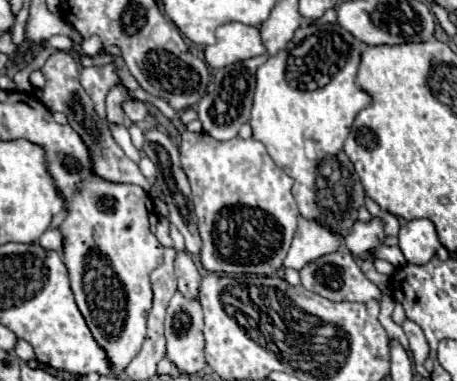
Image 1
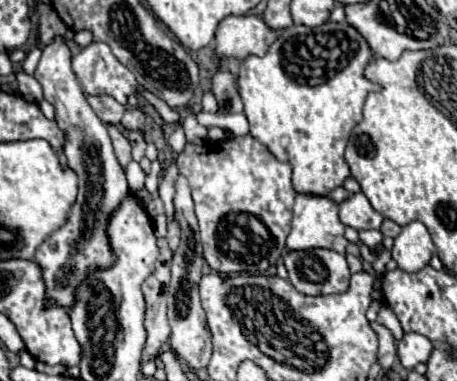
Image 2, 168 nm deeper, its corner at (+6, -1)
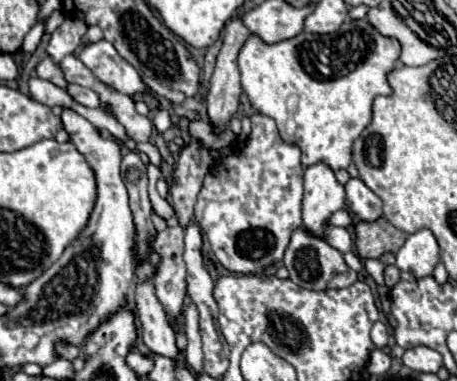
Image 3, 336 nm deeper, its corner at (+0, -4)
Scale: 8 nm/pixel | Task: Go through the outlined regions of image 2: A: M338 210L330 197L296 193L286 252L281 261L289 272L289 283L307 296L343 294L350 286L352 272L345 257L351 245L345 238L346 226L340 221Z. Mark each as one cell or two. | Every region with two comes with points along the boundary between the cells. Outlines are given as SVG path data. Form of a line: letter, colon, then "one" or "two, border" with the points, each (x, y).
A: two, border (286, 252), (299, 249), (326, 248), (334, 249), (345, 255)

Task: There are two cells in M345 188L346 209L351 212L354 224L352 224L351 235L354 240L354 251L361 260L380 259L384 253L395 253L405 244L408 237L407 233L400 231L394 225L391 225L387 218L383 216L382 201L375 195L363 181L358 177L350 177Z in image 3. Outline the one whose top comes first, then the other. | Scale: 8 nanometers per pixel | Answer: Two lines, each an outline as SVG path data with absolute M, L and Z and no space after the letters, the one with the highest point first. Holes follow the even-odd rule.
M350 177L345 188L346 209L351 212L353 220L375 221L383 216L382 201L358 177Z
M384 216L375 221L356 220L351 235L354 251L361 260L380 259L384 253L395 253L405 244L407 233L391 225Z

